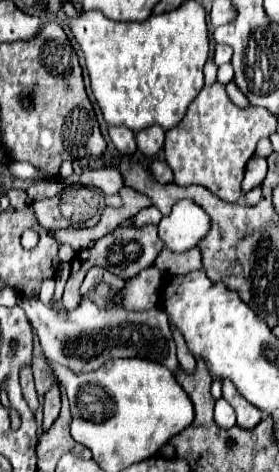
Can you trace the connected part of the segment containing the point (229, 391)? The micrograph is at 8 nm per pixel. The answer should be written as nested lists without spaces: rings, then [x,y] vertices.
[[[224,381],[224,399],[234,407],[236,411],[236,419],[238,419],[238,425],[242,429],[252,429],[254,425],[258,425],[262,421],[262,411],[260,409],[254,409],[254,405],[250,405],[232,385],[232,381]]]

